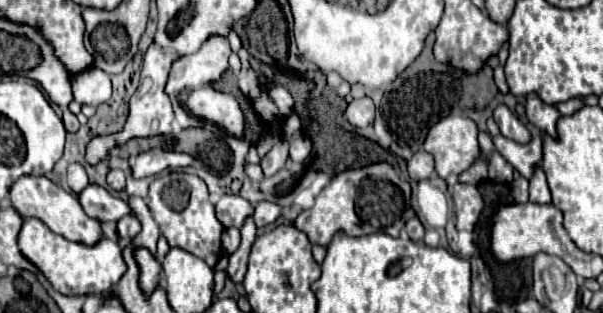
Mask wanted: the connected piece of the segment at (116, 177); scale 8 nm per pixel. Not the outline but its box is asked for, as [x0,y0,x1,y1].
[107,170,125,192]

